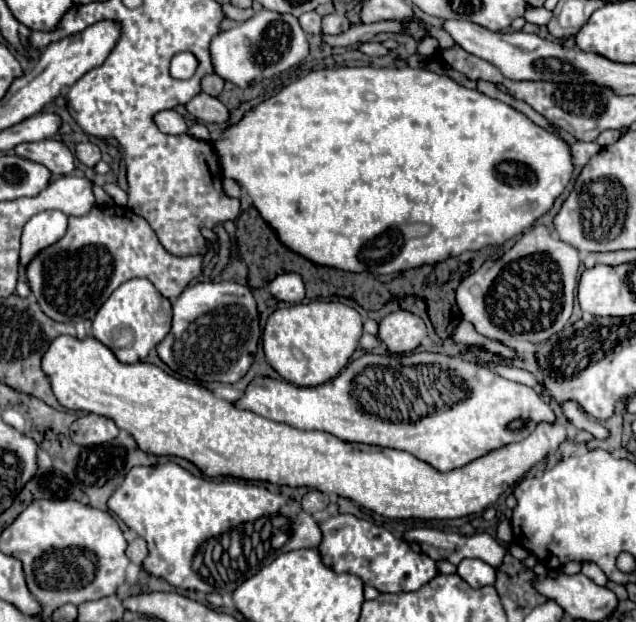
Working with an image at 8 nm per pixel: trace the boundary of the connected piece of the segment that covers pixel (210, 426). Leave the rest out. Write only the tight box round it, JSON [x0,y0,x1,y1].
[42,335,566,519]

